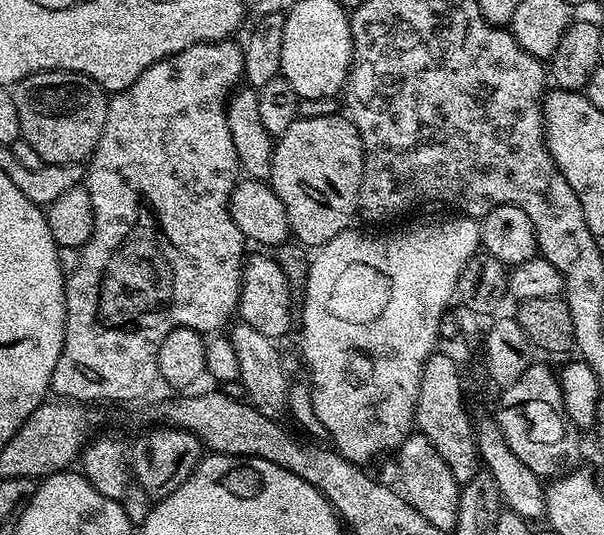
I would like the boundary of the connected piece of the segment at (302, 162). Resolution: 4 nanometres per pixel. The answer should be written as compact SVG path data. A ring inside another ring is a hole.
M343 114L296 118L275 140L270 185L286 205L288 230L295 242L319 249L353 226L364 172L364 146L358 129Z

